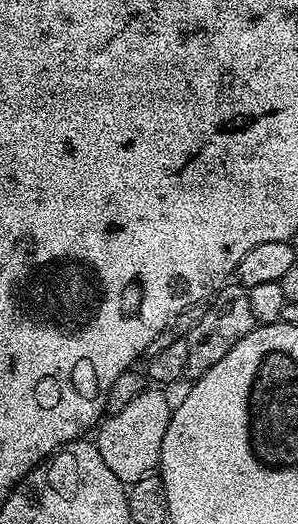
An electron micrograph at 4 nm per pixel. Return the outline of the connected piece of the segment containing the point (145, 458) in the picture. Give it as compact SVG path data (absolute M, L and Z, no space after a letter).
M159 387L144 388L143 393L129 403L129 407L110 414L98 426L97 444L101 459L105 459L109 471L113 471L124 486L130 487L137 479L145 479L158 470L161 443L165 443L165 431L173 408L172 402L167 402L163 393L166 392Z

